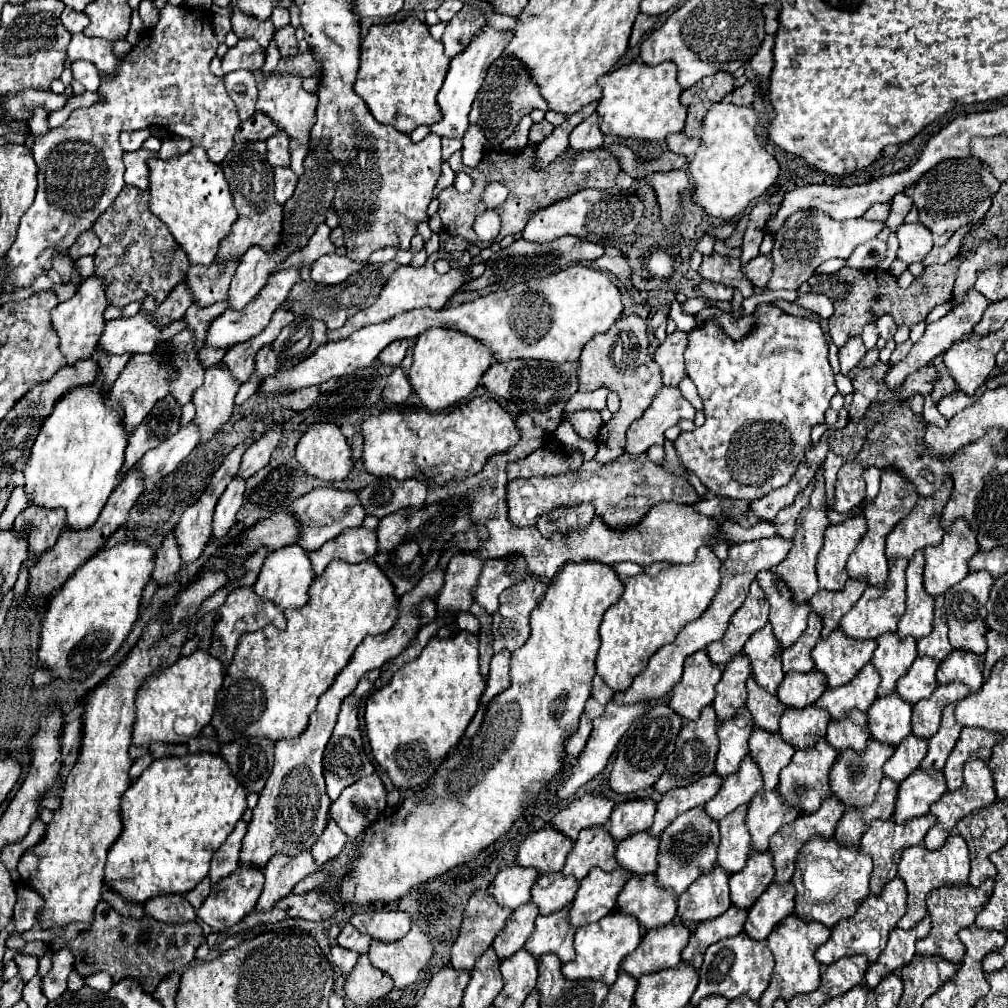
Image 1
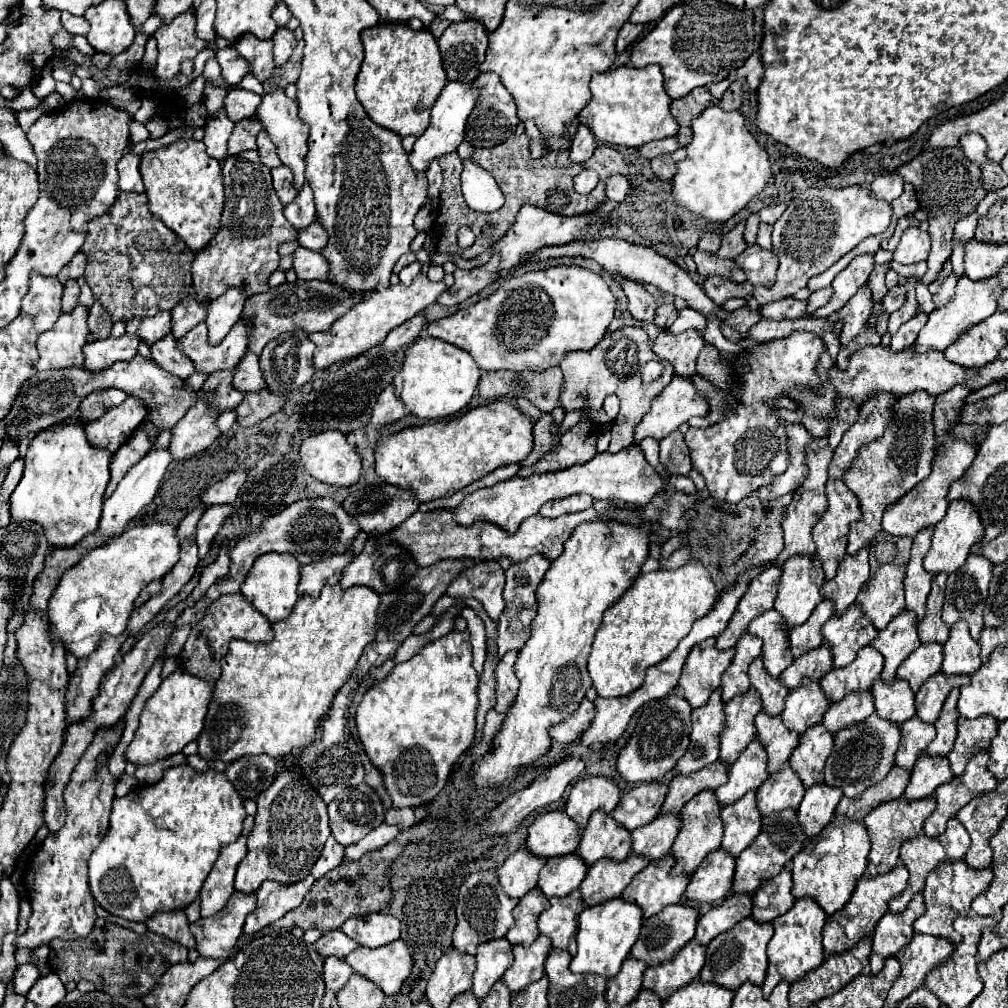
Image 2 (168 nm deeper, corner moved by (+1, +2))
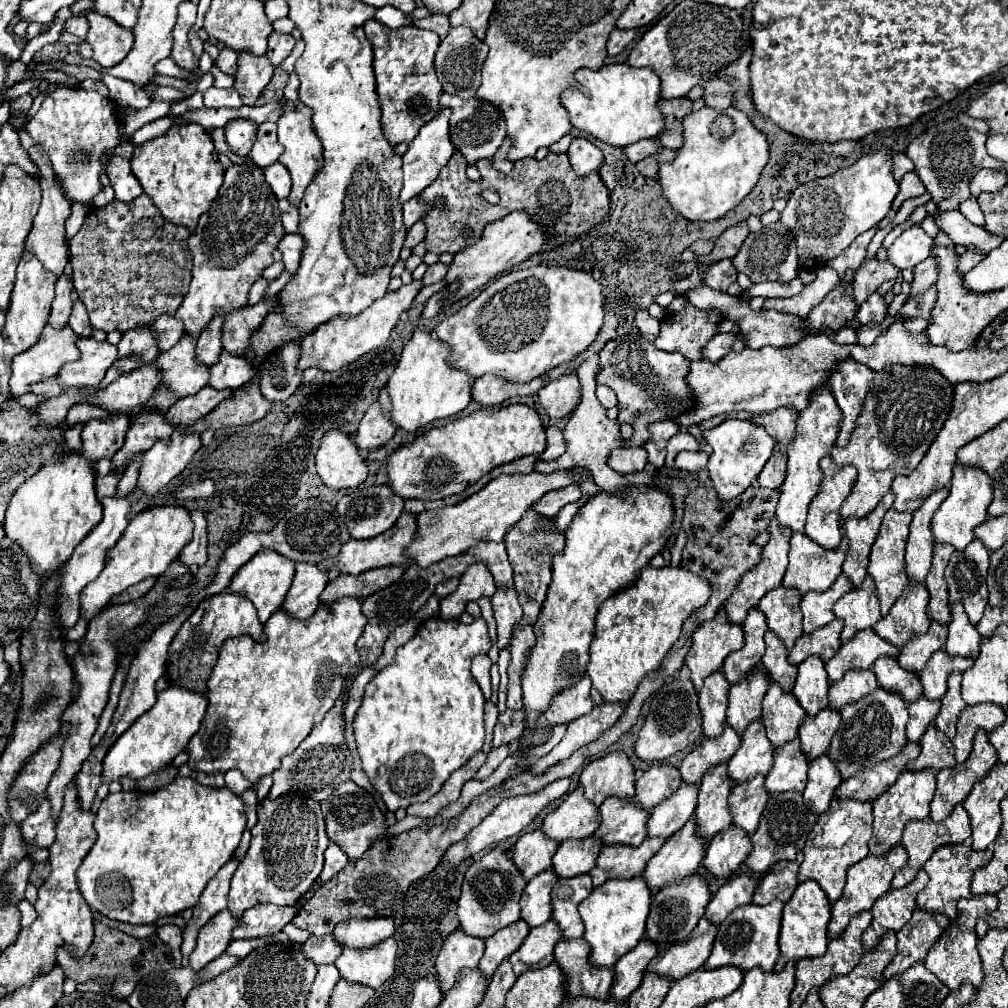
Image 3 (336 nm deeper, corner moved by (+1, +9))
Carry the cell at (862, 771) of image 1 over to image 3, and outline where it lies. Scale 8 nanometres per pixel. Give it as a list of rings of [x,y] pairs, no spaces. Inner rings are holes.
[[[877,689],[877,693],[869,693],[857,701],[857,705],[845,705],[841,709],[841,725],[833,735],[829,757],[837,761],[837,769],[841,771],[843,779],[849,779],[859,769],[865,769],[877,761],[885,761],[895,757],[907,743],[905,725],[907,725],[907,703],[897,697],[897,693],[889,693],[889,689]]]

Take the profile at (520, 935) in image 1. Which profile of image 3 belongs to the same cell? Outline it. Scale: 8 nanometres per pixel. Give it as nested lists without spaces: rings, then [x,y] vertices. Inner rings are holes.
[[[553,869],[539,873],[533,877],[523,895],[521,895],[521,919],[529,923],[529,927],[537,927],[549,921],[551,917],[551,889],[559,881]]]

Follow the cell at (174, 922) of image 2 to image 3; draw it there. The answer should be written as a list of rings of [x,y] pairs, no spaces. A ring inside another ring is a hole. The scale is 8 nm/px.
[[[163,925],[163,927],[157,929],[157,935],[159,935],[159,939],[161,939],[165,945],[169,945],[171,949],[179,949],[179,947],[181,947],[183,937],[181,937],[181,929],[179,929],[177,925]]]

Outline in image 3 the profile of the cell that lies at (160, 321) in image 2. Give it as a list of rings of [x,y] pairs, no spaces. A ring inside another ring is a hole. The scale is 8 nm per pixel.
[[[149,327],[131,329],[129,333],[123,333],[117,349],[119,349],[119,357],[117,359],[125,359],[125,357],[131,357],[131,355],[137,355],[143,361],[143,365],[153,363],[153,359],[159,355],[157,339],[155,339],[155,335],[151,333]]]

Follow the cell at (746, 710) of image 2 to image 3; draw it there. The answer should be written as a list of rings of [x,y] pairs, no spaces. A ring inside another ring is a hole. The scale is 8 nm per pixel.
[[[755,669],[753,673],[747,673],[739,683],[731,685],[727,723],[739,735],[743,735],[751,721],[761,719],[761,701],[769,689],[769,683],[769,675],[763,669]]]

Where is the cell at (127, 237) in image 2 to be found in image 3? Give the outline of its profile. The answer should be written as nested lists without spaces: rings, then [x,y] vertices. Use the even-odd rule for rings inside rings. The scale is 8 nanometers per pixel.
[[[143,193],[135,201],[111,201],[101,209],[93,209],[83,227],[69,239],[69,255],[73,265],[73,287],[77,289],[91,325],[103,331],[125,333],[141,325],[151,325],[159,315],[173,315],[181,305],[191,281],[191,253],[187,247],[189,231],[163,219],[153,201]]]

